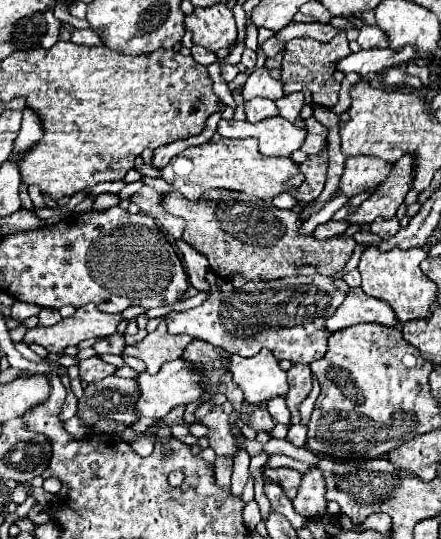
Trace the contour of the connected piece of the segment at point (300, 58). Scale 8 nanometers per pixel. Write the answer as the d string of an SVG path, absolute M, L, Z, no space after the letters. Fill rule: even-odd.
M340 31L340 35L336 35L328 43L320 43L320 41L308 39L308 37L294 39L292 43L286 43L286 47L284 47L282 79L302 83L312 93L312 101L314 103L332 107L332 105L336 105L338 91L340 91L340 85L334 79L336 67L332 67L332 63L336 63L336 59L342 59L346 55L350 55L350 47L348 47L348 39L346 39L344 31Z

